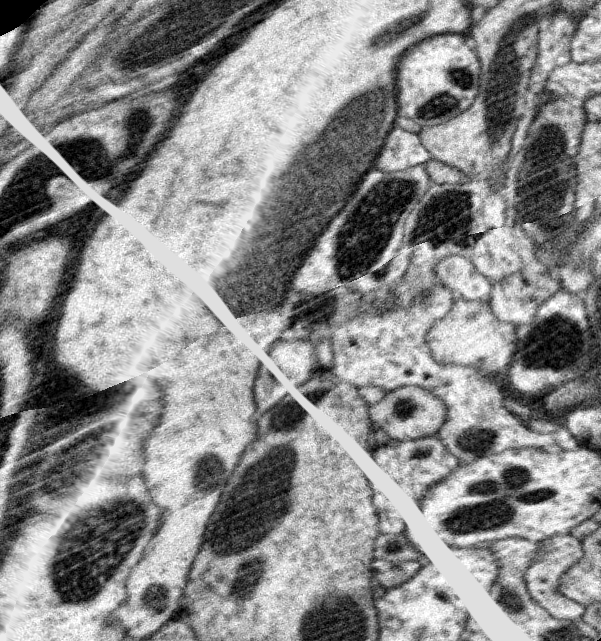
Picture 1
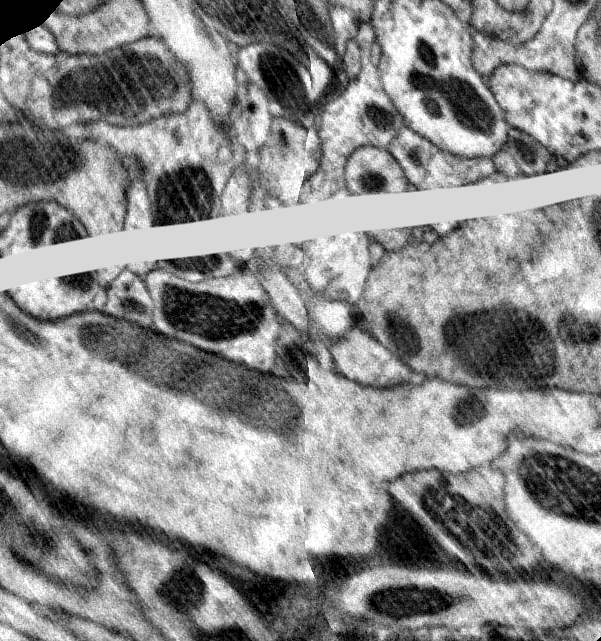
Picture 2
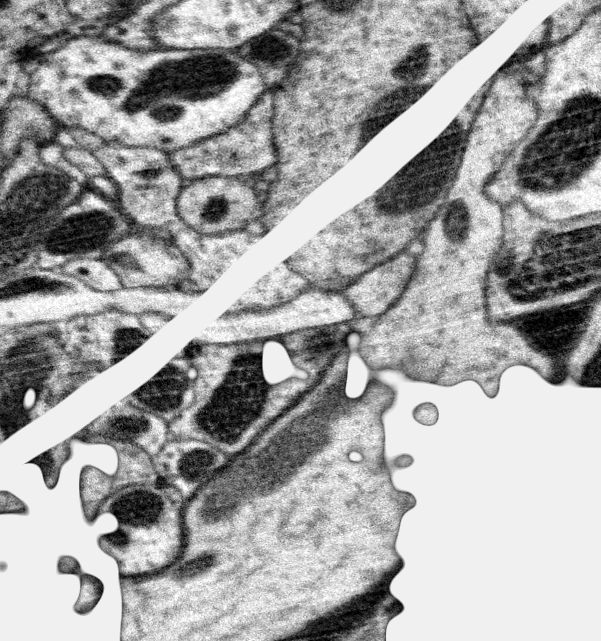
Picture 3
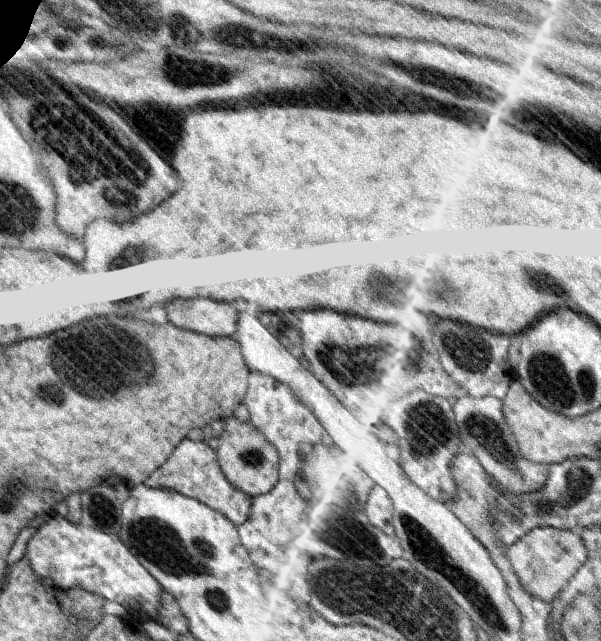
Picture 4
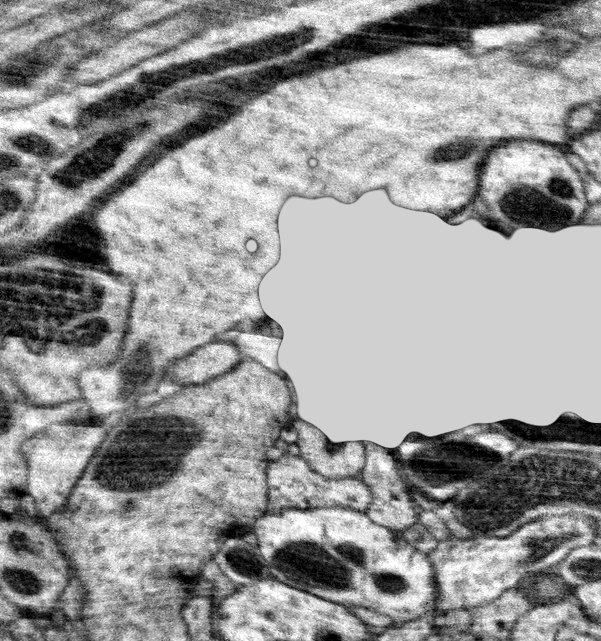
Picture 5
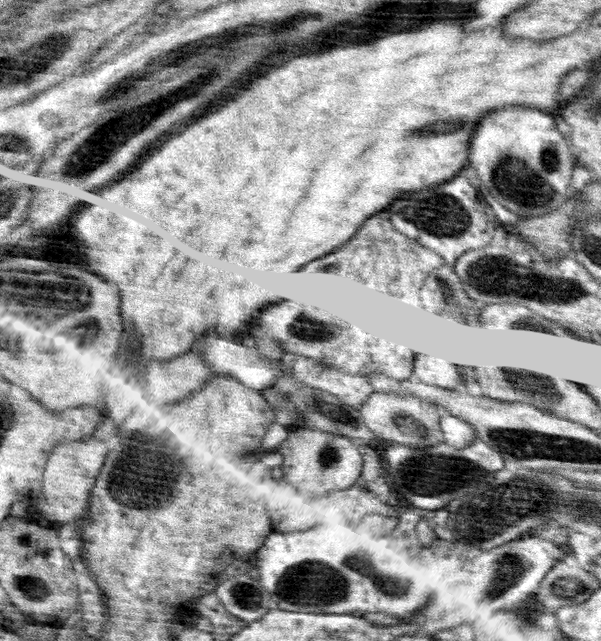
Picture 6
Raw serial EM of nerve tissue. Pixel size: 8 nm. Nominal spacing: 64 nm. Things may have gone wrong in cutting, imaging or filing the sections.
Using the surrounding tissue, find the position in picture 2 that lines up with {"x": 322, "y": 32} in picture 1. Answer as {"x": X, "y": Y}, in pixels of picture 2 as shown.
{"x": 6, "y": 384}

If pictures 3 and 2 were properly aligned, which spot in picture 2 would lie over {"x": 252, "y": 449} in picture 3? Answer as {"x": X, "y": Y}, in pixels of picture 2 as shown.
{"x": 174, "y": 346}

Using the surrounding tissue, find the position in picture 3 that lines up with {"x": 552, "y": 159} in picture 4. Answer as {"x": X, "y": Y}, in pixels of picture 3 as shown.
{"x": 288, "y": 619}

